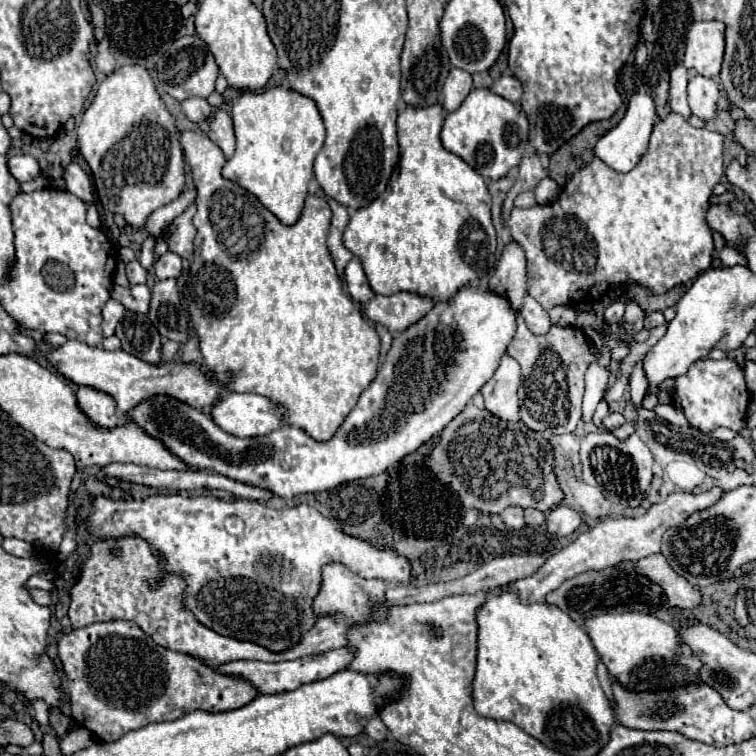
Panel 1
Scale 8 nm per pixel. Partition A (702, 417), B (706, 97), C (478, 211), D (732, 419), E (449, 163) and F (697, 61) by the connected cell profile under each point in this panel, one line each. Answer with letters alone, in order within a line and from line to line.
A D
B
C E
F

